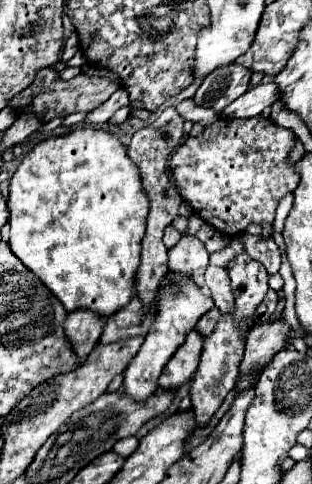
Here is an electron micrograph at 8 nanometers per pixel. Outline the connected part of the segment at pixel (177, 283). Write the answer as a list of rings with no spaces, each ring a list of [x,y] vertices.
[[[169,273],[167,275],[167,285],[159,291],[159,301],[157,301],[157,313],[155,313],[155,323],[151,325],[145,343],[141,345],[141,349],[137,351],[137,355],[131,359],[127,371],[125,371],[125,393],[133,399],[143,401],[145,397],[153,395],[153,391],[157,391],[159,383],[159,375],[163,371],[163,367],[167,365],[167,361],[171,359],[171,355],[179,349],[179,345],[185,343],[185,337],[193,331],[193,327],[197,325],[197,321],[209,311],[213,309],[213,299],[203,295],[203,291],[199,289],[199,285],[185,273]]]

